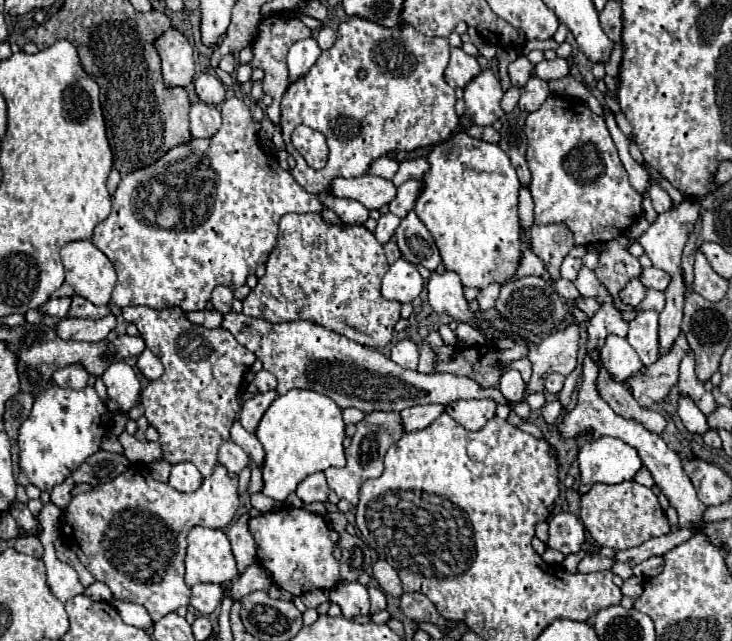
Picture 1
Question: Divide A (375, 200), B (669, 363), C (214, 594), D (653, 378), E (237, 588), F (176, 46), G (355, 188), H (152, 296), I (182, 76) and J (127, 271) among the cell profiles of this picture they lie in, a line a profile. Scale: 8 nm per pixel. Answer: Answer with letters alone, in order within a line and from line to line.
A G
B D
C
E
F I
H J

